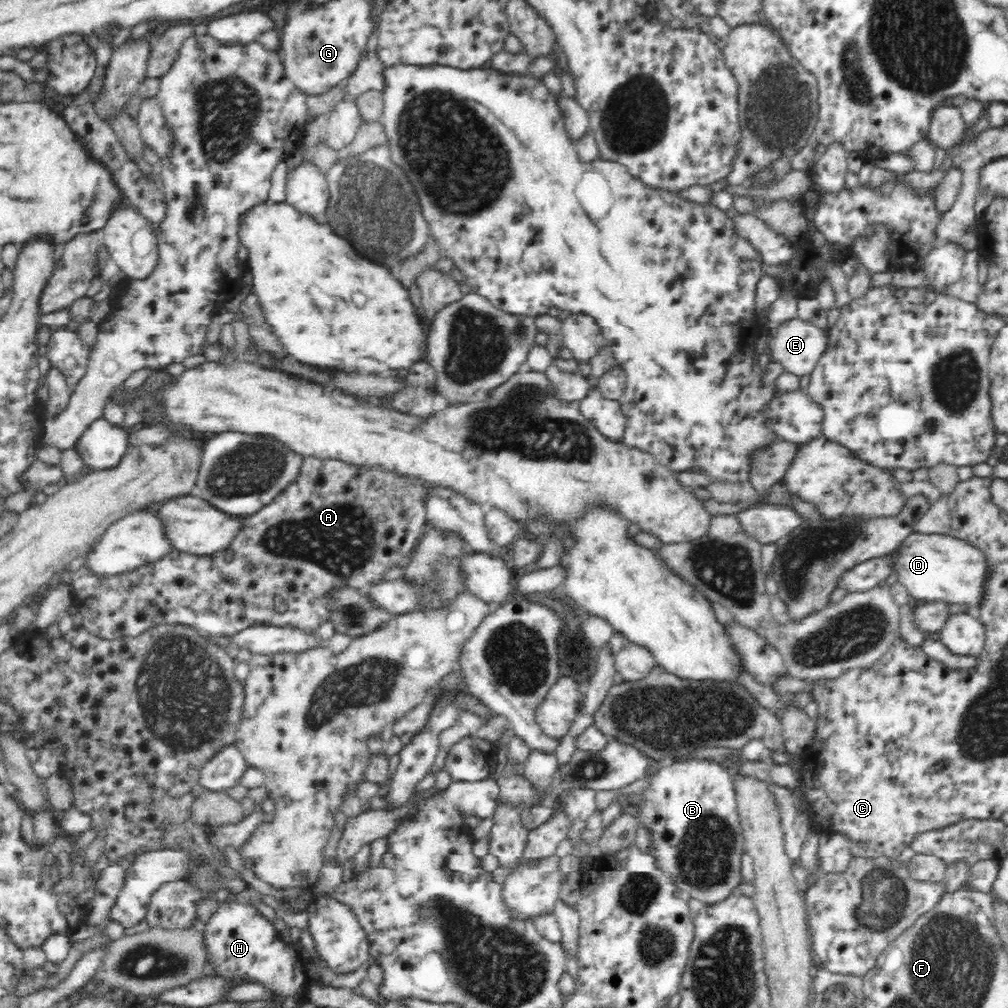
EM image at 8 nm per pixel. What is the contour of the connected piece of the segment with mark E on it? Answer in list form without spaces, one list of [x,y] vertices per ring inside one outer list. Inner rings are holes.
[[[798,318],[781,322],[777,327],[770,329],[770,336],[767,339],[770,360],[778,362],[784,368],[783,372],[798,377],[806,376],[816,368],[820,357],[825,353],[827,336],[828,331],[820,330]]]

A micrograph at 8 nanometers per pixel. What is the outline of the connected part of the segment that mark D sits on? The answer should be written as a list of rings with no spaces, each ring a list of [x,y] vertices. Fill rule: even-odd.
[[[913,531],[908,535],[889,556],[892,571],[896,572],[898,582],[906,588],[911,598],[926,600],[926,602],[944,601],[954,604],[956,609],[977,607],[981,599],[981,590],[985,580],[985,557],[968,541],[944,534],[926,534]]]

